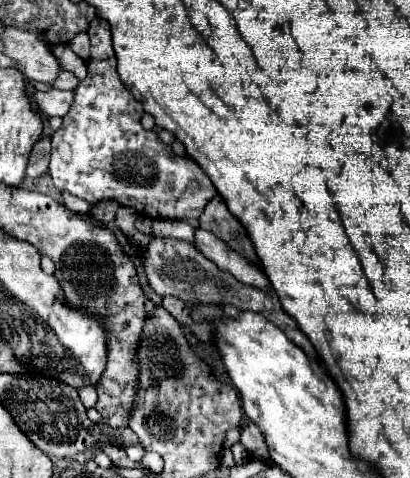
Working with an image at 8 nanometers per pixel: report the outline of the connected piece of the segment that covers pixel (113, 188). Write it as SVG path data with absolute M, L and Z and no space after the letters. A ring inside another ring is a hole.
M94 18L88 36L92 44L88 76L74 90L70 112L62 118L56 136L52 136L48 174L54 186L90 204L102 200L120 202L146 218L198 220L206 204L216 196L214 184L194 160L176 156L154 132L142 128L140 118L144 108L124 88L116 72L110 24ZM192 180L198 182L198 192L188 190Z

